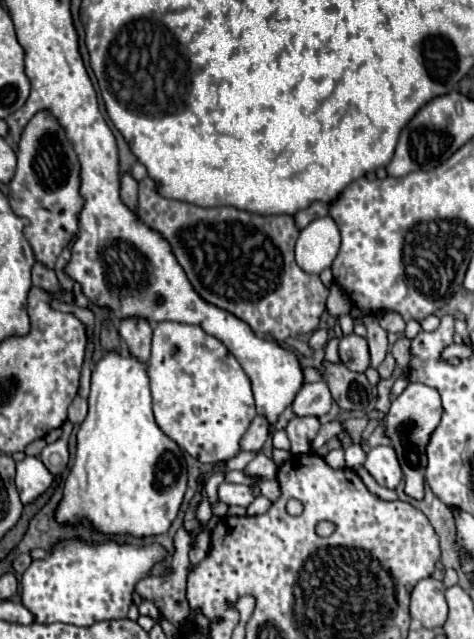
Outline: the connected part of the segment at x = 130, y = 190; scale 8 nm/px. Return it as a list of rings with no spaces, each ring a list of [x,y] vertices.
[[[130,172],[122,174],[120,196],[122,196],[122,202],[124,202],[130,210],[136,210],[136,204],[138,204],[138,182],[134,180],[134,176],[132,176]]]

